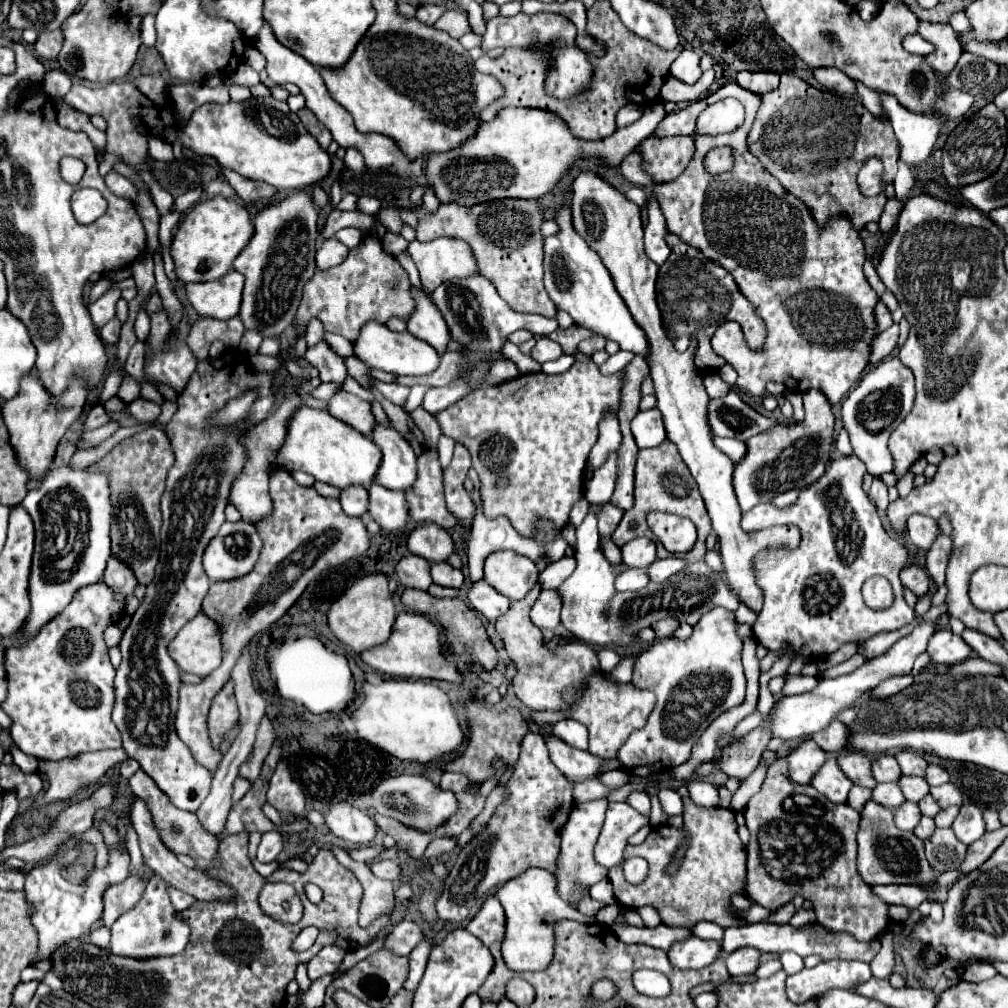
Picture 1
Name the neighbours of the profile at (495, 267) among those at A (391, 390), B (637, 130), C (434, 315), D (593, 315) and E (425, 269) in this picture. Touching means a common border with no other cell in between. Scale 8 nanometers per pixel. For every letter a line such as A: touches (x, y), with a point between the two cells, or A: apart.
A: apart
B: touches (489, 201)
C: apart
D: touches (543, 276)
E: touches (459, 239)

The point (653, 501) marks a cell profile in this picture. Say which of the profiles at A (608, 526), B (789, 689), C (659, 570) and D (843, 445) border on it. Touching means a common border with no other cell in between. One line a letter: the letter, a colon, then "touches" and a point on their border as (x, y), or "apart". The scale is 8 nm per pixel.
A: touches (618, 523)
B: apart
C: touches (682, 558)
D: apart

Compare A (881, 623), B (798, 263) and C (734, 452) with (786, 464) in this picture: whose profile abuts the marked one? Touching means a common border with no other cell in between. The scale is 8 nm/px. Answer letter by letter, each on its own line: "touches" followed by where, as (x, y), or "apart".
A: touches (819, 476)
B: touches (823, 394)
C: touches (743, 454)

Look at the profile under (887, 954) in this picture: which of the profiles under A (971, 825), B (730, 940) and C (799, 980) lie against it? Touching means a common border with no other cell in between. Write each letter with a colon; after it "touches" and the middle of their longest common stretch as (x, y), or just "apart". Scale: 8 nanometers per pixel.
A: apart
B: touches (878, 951)
C: touches (870, 969)

